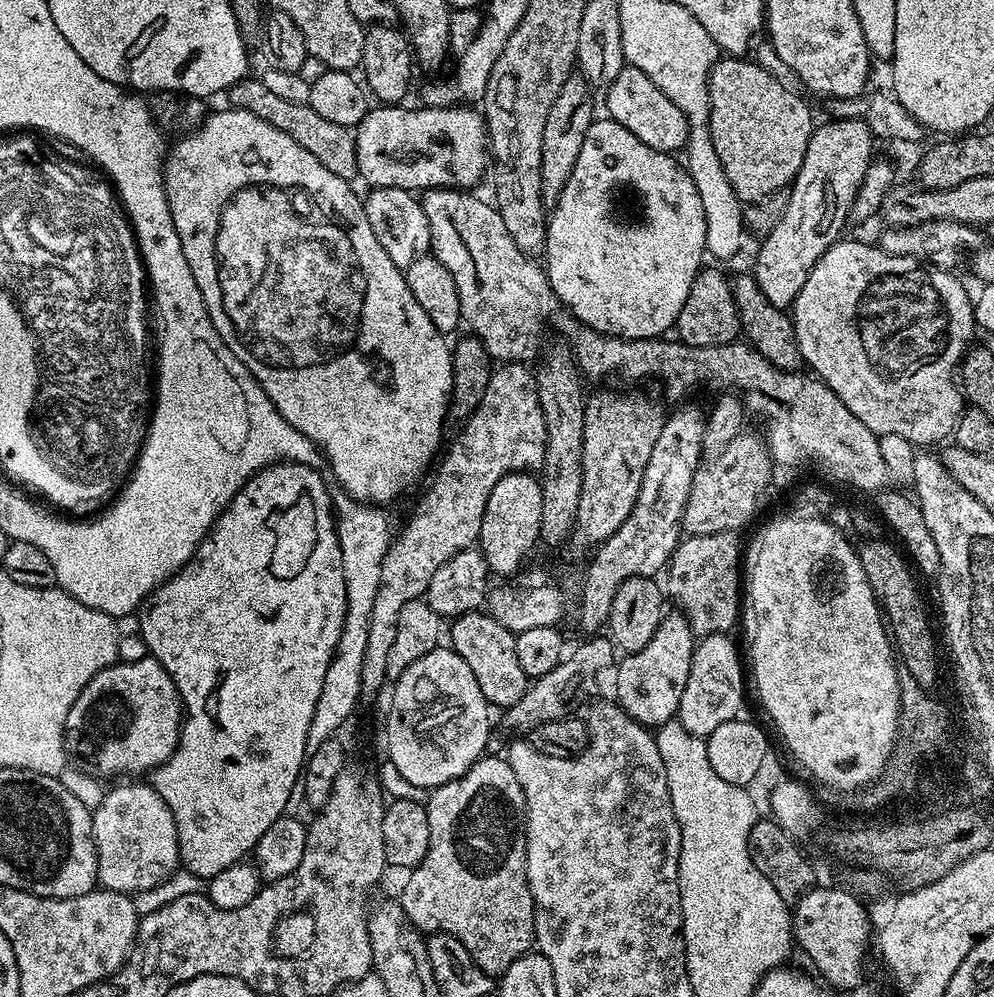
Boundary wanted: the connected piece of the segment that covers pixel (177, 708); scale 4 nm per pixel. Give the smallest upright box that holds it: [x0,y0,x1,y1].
[64,655,182,773]

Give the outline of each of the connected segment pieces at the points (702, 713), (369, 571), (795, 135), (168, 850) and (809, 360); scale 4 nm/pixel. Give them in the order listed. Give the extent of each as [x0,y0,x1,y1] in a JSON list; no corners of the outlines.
[[678,634,746,738],[331,490,390,638],[708,58,814,205],[92,783,181,894],[790,238,978,446]]

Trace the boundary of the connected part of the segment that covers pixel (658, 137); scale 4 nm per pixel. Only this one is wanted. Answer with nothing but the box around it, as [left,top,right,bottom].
[606,66,687,154]

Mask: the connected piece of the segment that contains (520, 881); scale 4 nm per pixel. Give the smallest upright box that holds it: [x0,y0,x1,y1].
[398,754,536,978]

